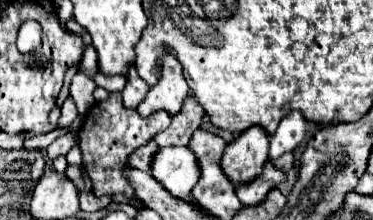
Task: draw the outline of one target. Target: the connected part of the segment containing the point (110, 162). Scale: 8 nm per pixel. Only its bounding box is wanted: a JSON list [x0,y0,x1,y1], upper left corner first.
[78,93,172,199]

